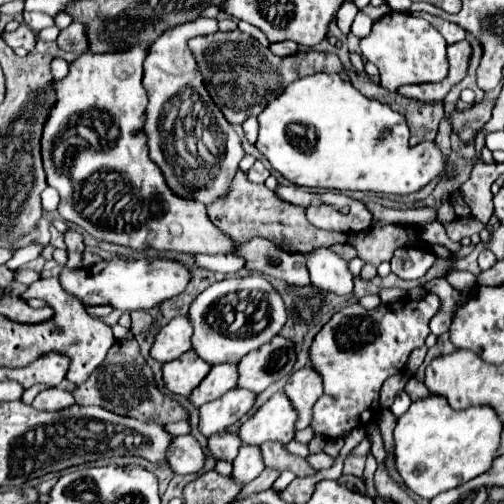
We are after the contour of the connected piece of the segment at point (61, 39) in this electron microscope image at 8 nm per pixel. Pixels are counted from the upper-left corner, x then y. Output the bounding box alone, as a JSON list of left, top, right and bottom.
[58,22,88,52]

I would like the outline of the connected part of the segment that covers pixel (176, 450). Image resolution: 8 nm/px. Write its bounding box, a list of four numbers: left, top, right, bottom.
[166,436,204,474]

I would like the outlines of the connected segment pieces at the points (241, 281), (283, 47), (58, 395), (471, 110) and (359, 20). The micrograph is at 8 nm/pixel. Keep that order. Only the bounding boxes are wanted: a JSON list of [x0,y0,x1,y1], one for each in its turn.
[[188,276,286,366],[270,40,298,56],[32,388,74,412],[448,100,492,144],[352,12,372,38]]

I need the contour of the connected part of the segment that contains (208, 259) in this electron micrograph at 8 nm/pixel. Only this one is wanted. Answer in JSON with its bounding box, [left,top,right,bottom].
[192,254,242,274]

